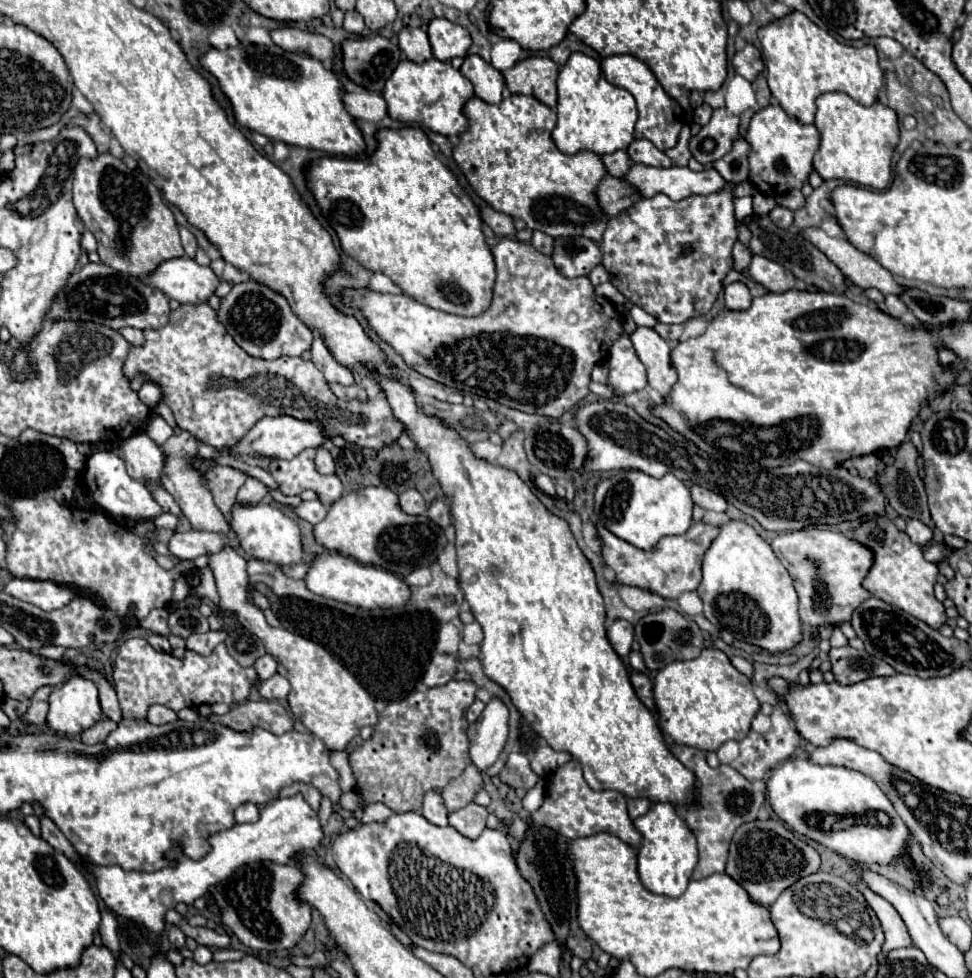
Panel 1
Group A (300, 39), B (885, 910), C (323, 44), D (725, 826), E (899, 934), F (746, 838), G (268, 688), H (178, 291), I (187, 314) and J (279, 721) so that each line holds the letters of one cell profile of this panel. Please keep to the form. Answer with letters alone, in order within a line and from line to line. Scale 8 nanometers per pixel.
A C
B E
D
F
G
H
I
J

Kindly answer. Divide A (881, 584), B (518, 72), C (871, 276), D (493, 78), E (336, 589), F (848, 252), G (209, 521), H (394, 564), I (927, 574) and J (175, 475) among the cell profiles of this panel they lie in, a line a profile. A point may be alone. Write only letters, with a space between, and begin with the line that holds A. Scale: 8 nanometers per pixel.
A I
B
C F
D
E
G J
H

